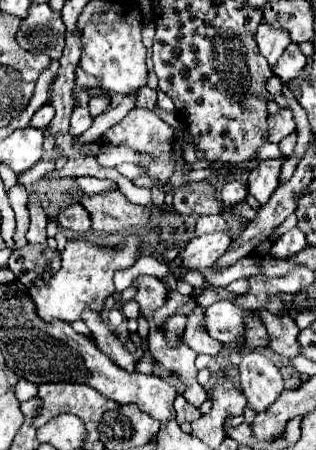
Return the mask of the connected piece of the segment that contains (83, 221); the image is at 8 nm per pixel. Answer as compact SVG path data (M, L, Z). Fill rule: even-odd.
M71 204L61 210L59 224L65 230L71 230L75 234L87 234L91 230L91 216L81 204Z

